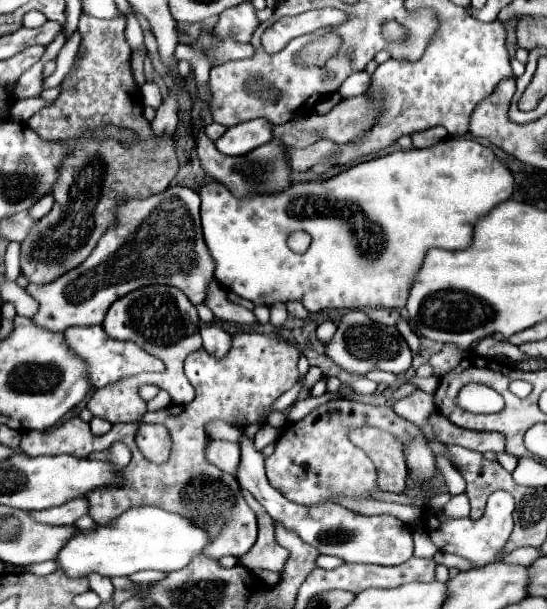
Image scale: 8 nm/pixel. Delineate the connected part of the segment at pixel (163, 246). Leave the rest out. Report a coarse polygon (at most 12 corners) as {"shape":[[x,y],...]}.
{"shape":[[199,193],[117,211],[93,253],[27,285],[47,331],[101,323],[143,285],[205,303],[215,261]]}

